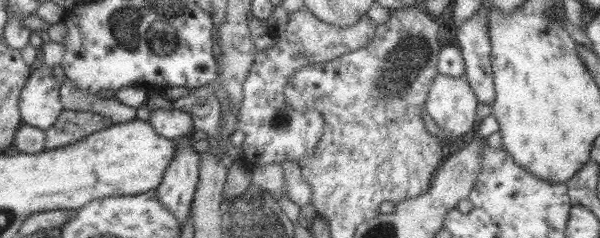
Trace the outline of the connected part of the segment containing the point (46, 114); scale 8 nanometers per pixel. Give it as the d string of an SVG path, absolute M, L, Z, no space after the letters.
M46 65L32 70L19 96L19 115L22 122L46 131L62 112L59 84Z

